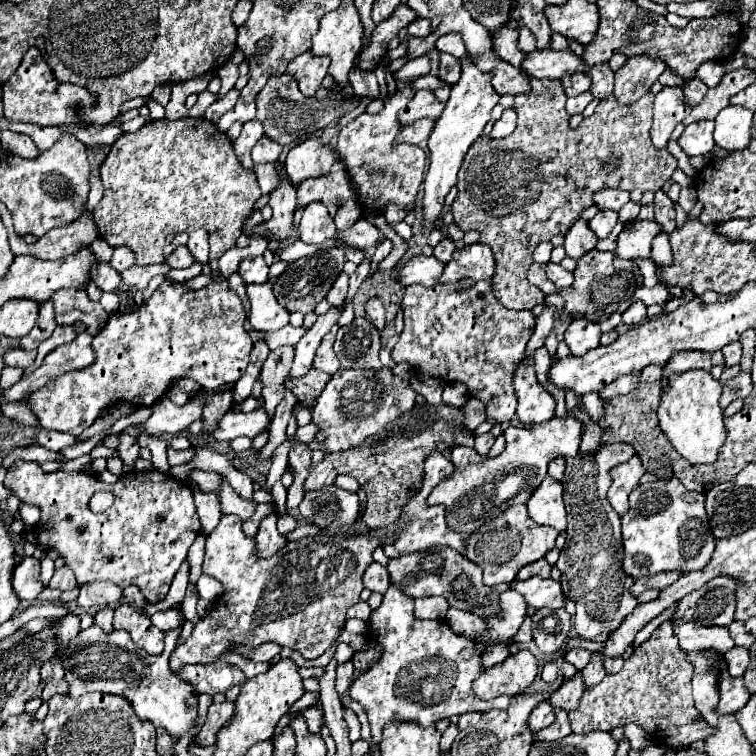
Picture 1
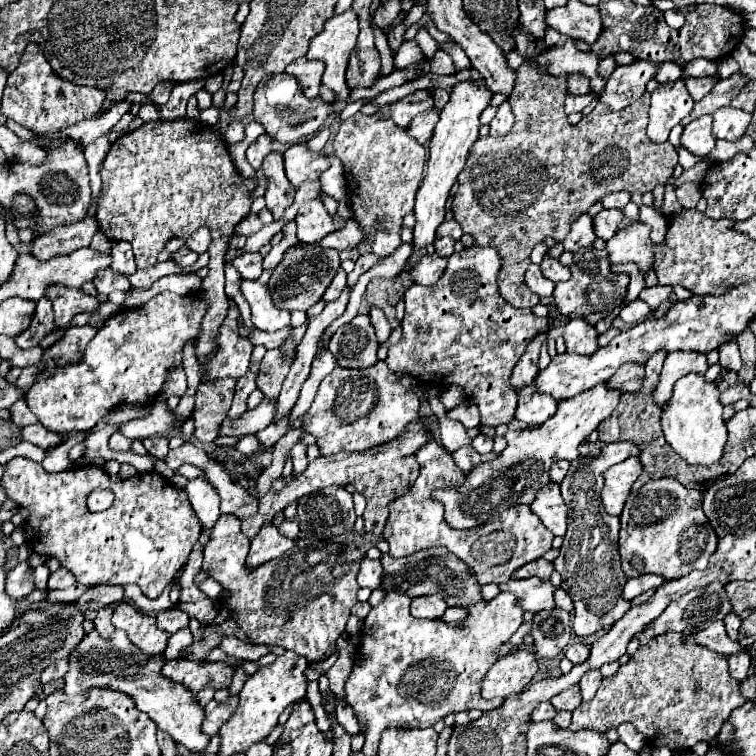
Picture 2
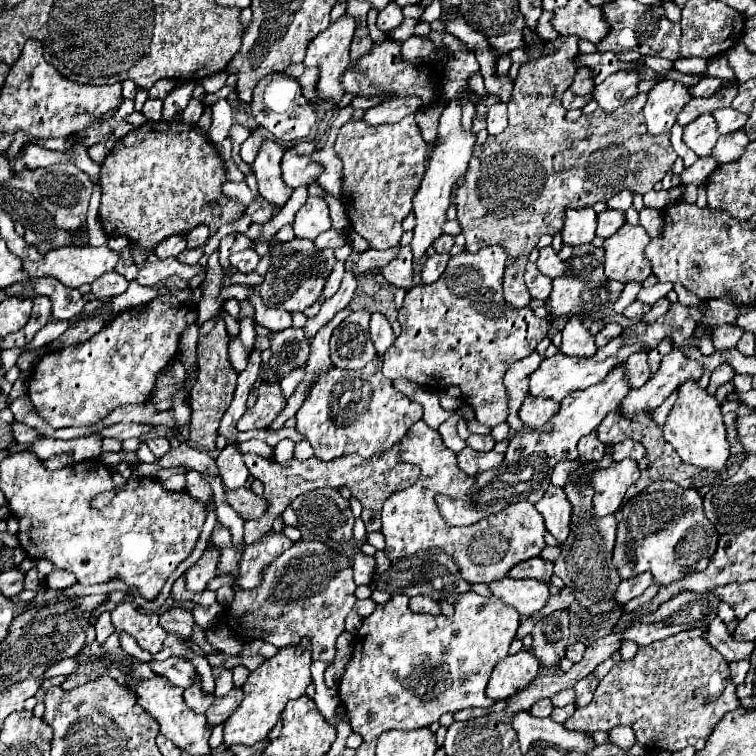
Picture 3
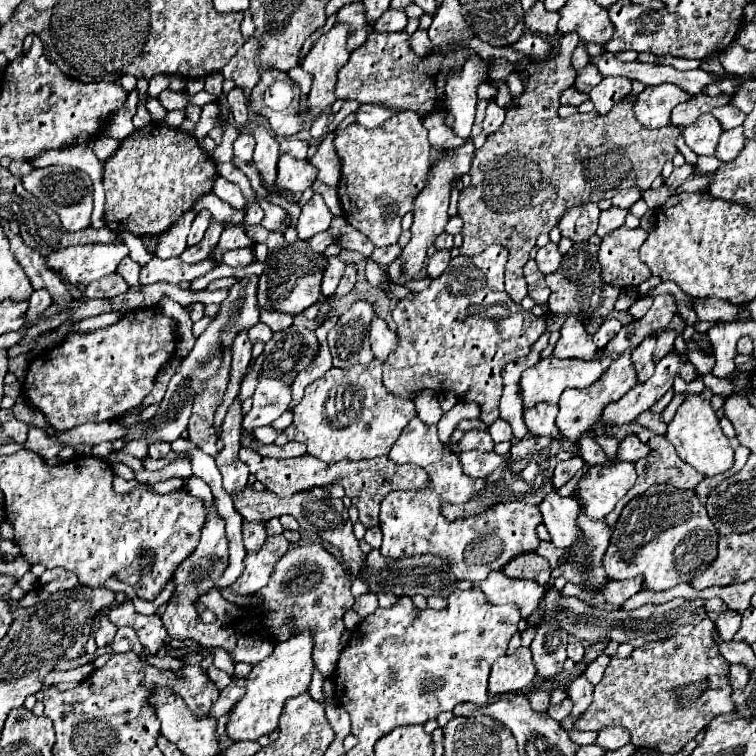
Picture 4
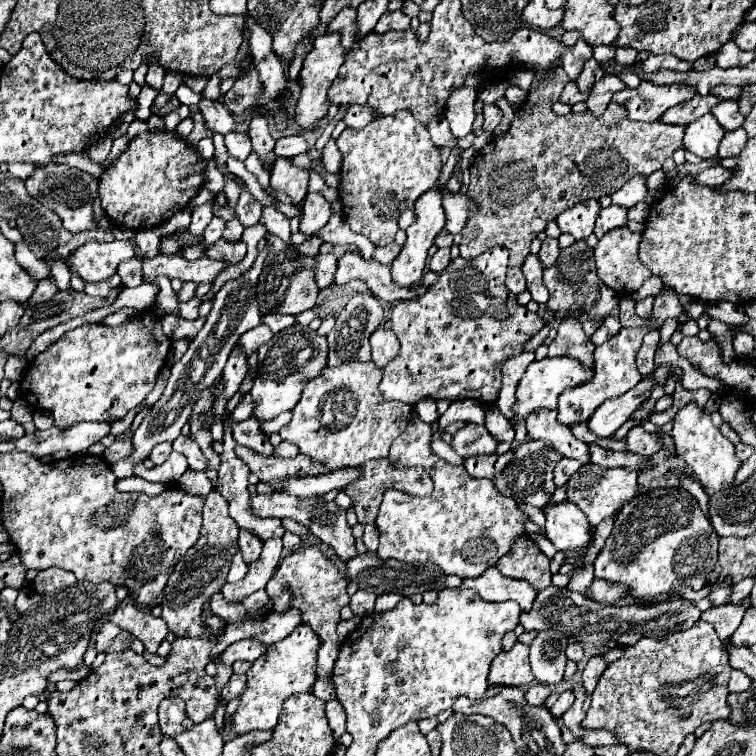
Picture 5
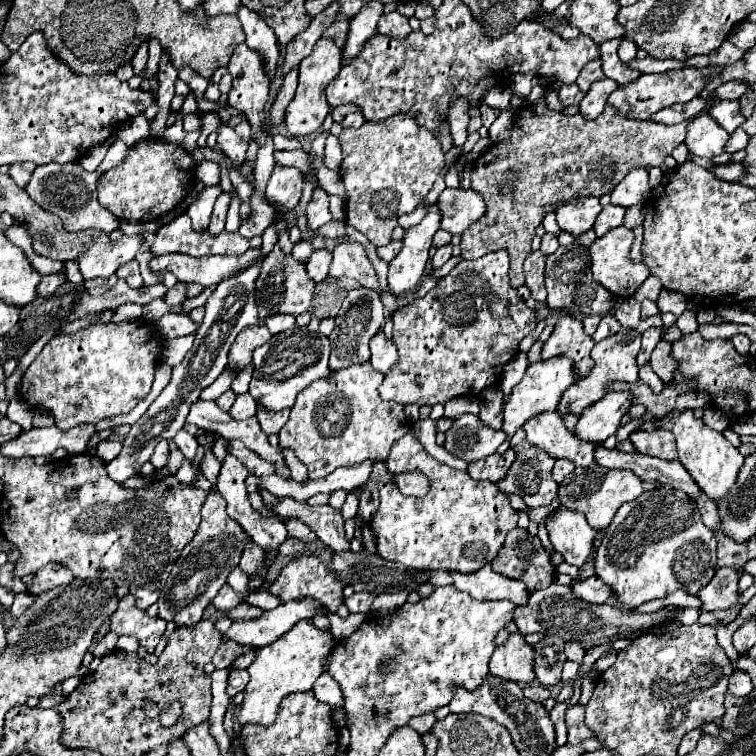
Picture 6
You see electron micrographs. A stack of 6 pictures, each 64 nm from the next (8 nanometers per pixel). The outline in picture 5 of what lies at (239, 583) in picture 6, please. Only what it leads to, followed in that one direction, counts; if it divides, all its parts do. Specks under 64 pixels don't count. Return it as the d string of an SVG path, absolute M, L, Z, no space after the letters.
M238 550L236 554L234 554L234 558L232 558L232 564L230 564L230 572L228 572L228 576L226 576L226 582L238 582L238 580L242 580L246 576L246 562L244 562L244 558L242 558L242 552Z

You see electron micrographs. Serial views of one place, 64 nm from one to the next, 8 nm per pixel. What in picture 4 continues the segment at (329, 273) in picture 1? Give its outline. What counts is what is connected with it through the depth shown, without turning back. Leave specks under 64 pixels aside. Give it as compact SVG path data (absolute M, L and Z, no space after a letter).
M272 232L266 246L268 246L266 268L258 284L260 308L288 312L292 316L302 314L320 298L320 284L322 284L322 276L328 262L326 256L312 252L304 240L296 240L294 244L288 244L280 232Z

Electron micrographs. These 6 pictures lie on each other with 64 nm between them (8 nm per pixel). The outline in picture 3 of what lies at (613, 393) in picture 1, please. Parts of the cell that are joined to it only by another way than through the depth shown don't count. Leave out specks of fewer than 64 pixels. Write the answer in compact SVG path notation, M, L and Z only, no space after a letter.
M636 352L626 360L626 376L630 388L640 388L648 382L650 368L648 368L648 352Z

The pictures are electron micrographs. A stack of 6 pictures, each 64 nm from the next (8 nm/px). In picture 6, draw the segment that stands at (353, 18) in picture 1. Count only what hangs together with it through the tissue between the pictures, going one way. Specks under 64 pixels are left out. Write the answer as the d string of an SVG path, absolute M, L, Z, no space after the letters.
M320 38L314 44L314 50L310 56L306 56L300 62L300 82L298 82L298 90L294 100L290 102L288 110L286 110L286 128L292 136L306 136L316 132L324 118L330 112L330 104L326 102L326 86L334 80L334 76L338 76L342 66L342 50L334 44L334 40L330 38Z

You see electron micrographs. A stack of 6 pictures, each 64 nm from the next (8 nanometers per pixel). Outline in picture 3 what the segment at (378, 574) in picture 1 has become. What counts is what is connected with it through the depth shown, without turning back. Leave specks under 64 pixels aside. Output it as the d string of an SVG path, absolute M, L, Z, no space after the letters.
M356 552L354 554L354 580L356 584L366 584L370 586L372 584L372 576L374 576L374 570L376 570L376 562L372 556L366 556L362 552Z

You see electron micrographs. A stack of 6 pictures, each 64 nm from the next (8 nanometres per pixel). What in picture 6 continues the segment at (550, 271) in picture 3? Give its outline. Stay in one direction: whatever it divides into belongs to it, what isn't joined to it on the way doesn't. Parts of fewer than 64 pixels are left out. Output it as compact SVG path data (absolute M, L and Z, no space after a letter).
M544 234L544 238L542 238L542 246L540 246L540 252L544 254L544 256L550 256L550 254L554 254L558 250L558 238L554 236L554 234Z

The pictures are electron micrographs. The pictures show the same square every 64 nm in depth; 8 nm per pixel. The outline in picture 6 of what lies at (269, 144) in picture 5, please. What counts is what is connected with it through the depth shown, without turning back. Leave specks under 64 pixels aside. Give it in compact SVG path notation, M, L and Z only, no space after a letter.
M240 44L236 46L234 54L232 54L232 60L228 64L228 70L230 74L234 76L234 84L232 84L232 90L228 92L228 106L232 106L234 110L246 114L250 126L252 126L252 140L258 144L258 146L264 146L266 142L266 136L268 136L268 130L266 130L266 114L264 114L264 104L268 100L268 88L270 88L270 82L268 82L268 76L266 72L262 70L262 56L254 50L250 50L246 44Z

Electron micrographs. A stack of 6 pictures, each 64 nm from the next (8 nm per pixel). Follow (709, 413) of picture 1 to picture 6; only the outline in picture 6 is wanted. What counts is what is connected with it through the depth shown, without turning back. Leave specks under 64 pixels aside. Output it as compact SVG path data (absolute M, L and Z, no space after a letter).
M690 408L684 410L676 418L672 432L674 432L676 444L678 444L678 460L692 474L692 478L702 488L702 492L706 492L708 498L718 502L718 498L722 498L734 486L738 470L742 468L744 456L720 432L708 428L702 418L696 418L694 410L690 410Z

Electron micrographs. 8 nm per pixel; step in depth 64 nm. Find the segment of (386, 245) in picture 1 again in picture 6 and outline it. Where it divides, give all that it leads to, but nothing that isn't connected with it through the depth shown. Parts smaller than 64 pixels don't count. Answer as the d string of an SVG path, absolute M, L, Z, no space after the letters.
M394 114L384 122L364 122L364 126L360 128L344 128L338 140L344 154L340 178L348 192L346 224L364 234L374 246L386 246L392 240L392 230L396 228L398 216L412 212L426 198L438 174L442 172L446 164L442 146L432 132L418 126L418 122L414 118L408 118L406 114Z

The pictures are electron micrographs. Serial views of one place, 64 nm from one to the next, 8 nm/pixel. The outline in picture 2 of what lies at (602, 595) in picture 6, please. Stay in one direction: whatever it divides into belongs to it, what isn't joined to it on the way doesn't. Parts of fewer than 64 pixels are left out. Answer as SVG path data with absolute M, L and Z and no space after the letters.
M644 574L644 576L638 576L638 578L632 578L626 582L624 586L624 598L632 600L636 596L640 596L642 592L650 590L650 588L658 588L666 582L666 578L660 578L656 574Z

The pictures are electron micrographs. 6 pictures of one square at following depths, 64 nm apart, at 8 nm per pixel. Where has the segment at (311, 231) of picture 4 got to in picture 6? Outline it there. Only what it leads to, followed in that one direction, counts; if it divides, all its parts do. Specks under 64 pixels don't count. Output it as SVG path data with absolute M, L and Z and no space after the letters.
M316 188L312 192L312 200L306 208L306 218L308 218L308 230L316 230L330 222L330 210L328 210L328 194L322 188Z

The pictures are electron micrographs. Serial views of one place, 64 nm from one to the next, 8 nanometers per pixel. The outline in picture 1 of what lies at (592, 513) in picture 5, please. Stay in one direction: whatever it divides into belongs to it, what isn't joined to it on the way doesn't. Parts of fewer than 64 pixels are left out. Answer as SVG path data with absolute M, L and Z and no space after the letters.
M632 456L628 462L622 462L622 464L614 466L614 470L610 474L614 478L614 484L608 490L608 500L610 500L610 506L622 516L630 508L628 506L628 496L638 486L638 482L644 474L644 466L642 466L638 456Z

